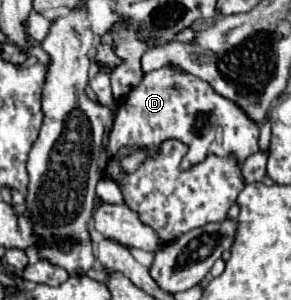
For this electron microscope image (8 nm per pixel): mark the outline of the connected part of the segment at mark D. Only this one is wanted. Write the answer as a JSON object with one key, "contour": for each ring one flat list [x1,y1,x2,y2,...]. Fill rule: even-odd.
{"contour":[[164,67,146,73,140,85,118,101,118,113,108,137,108,147,112,153,124,145,142,147,142,151,122,159,122,169,130,173,148,157,152,157,156,145,164,139,180,139,190,147,182,161,182,169,202,161,208,153,234,153,240,161,244,161,248,155,258,151,258,125,250,121,250,117,246,117,246,113,242,113,234,101,226,101,226,97,218,95,206,81,180,69]]}

